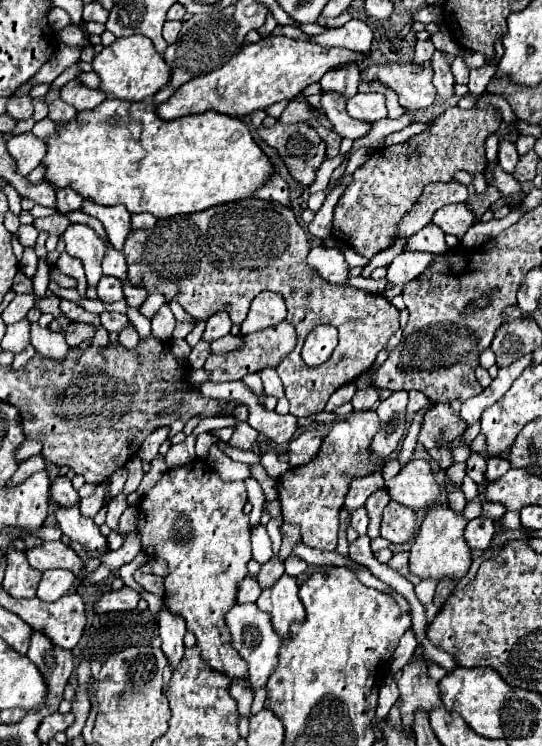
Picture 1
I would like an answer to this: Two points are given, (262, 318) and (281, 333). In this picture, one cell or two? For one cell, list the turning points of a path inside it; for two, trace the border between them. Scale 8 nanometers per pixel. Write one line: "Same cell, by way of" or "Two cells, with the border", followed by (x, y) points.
Two cells, with the border (244, 337), (253, 334), (254, 332), (261, 332), (262, 330), (269, 328), (270, 326), (275, 326), (276, 324), (285, 321)

